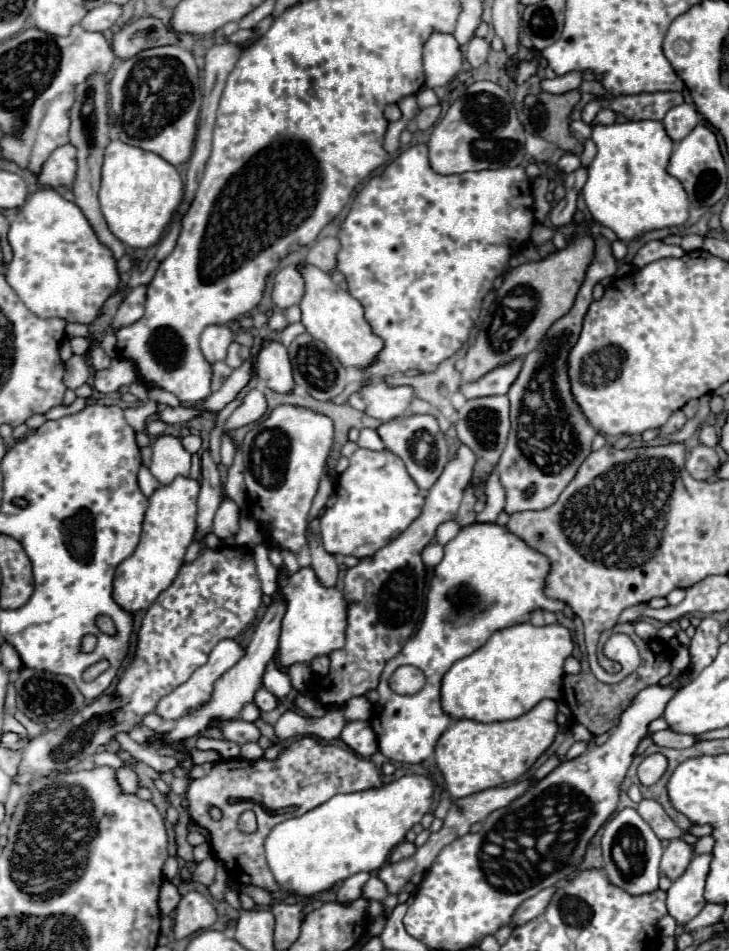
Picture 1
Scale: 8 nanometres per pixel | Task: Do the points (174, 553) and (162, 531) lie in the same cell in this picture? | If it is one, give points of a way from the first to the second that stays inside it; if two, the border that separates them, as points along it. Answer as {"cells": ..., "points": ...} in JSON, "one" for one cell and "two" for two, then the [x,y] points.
{"cells":"one","points":[[173,540]]}

